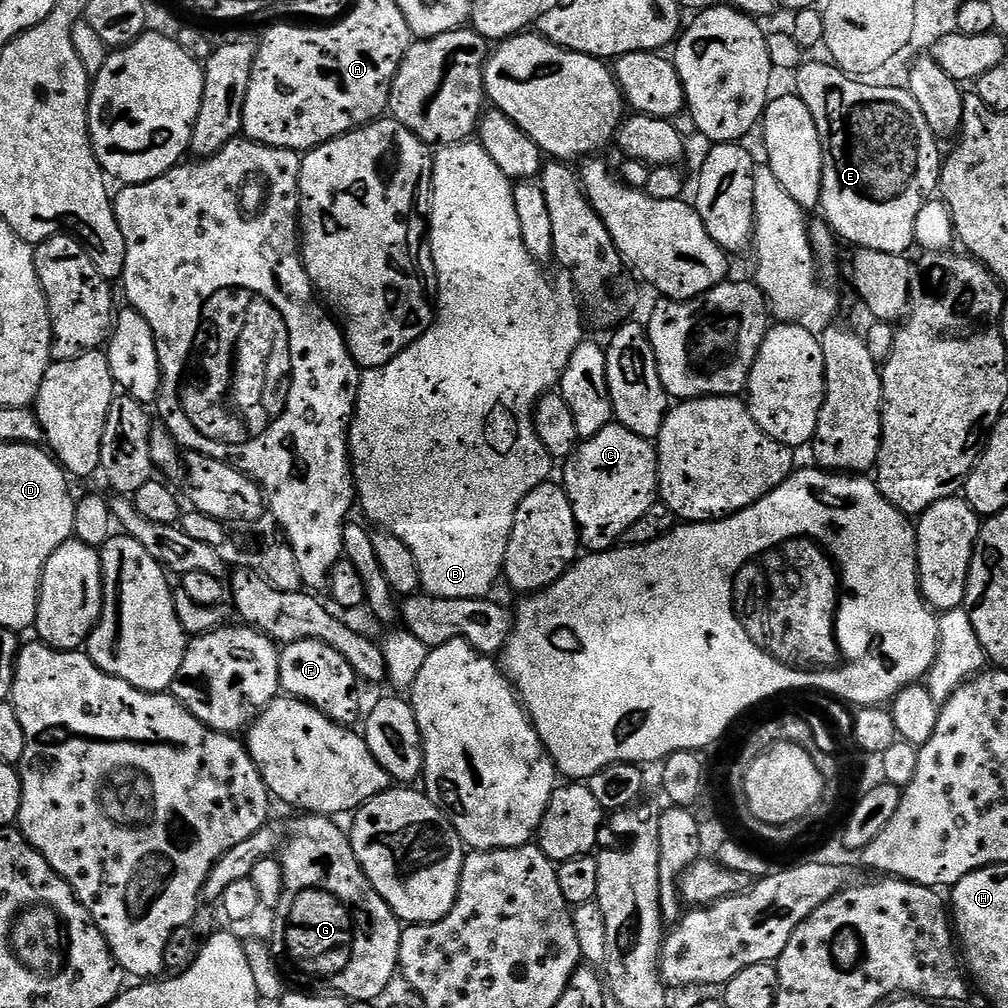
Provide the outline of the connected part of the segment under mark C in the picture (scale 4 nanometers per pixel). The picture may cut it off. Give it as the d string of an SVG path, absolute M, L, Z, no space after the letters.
M615 422L607 424L602 430L598 430L598 434L594 434L590 439L583 441L583 443L577 447L576 451L573 452L567 460L563 461L562 468L564 468L562 483L572 503L576 525L580 531L580 543L585 549L591 550L592 552L603 552L611 549L613 545L623 537L624 532L630 530L630 526L634 526L634 522L638 522L638 518L642 518L642 514L646 514L646 510L650 510L652 504L657 503L658 469L656 467L656 449L653 441L642 439L638 434L634 434L630 430L623 428L621 424Z

